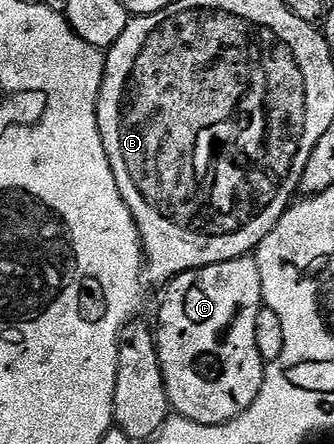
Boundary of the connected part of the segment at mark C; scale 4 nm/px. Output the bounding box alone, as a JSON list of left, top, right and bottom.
[154,255,266,424]

